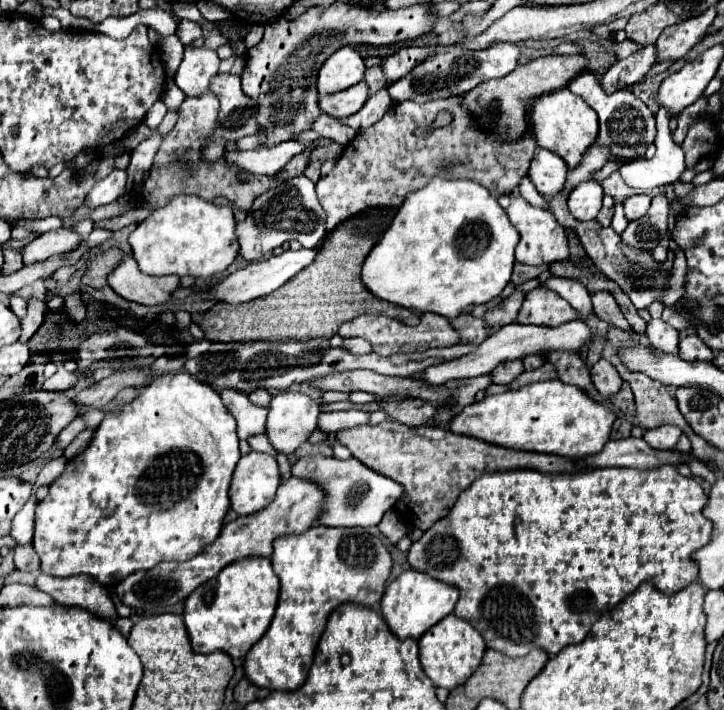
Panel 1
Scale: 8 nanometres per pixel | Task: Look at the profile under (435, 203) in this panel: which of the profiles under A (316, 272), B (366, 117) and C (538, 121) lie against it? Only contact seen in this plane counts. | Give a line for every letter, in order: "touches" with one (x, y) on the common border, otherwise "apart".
A: touches (364, 280)
B: apart
C: apart

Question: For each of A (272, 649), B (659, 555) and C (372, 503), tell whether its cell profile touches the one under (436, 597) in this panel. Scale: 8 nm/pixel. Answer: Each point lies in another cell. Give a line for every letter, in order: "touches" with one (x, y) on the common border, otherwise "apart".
A: touches (383, 593)
B: touches (441, 581)
C: apart

